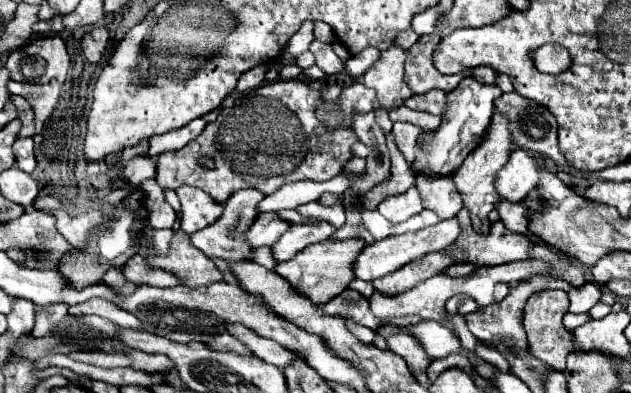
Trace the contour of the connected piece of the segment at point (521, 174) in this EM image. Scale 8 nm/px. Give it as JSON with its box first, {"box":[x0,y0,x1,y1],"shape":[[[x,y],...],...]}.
{"box":[496,150,538,202],"shape":[[[512,150],[508,164],[496,174],[496,192],[508,202],[522,202],[538,184],[538,160],[522,150]]]}

